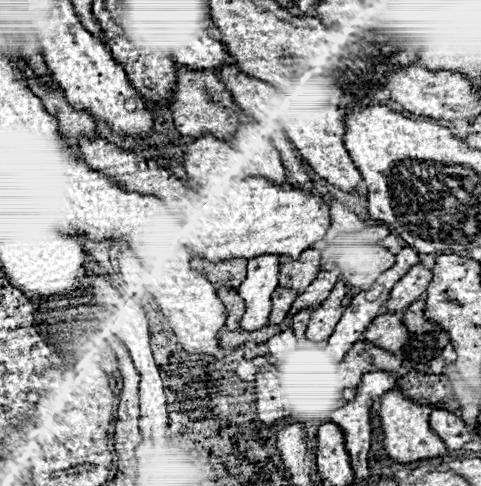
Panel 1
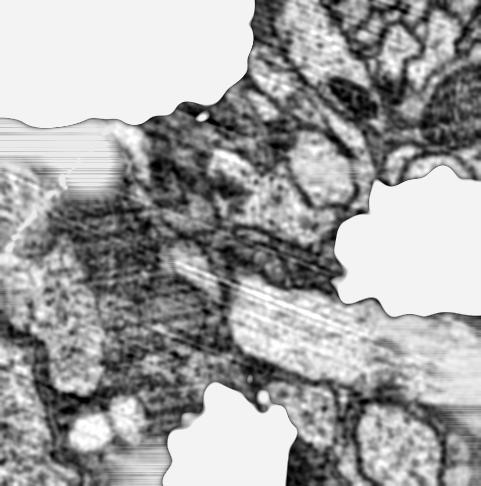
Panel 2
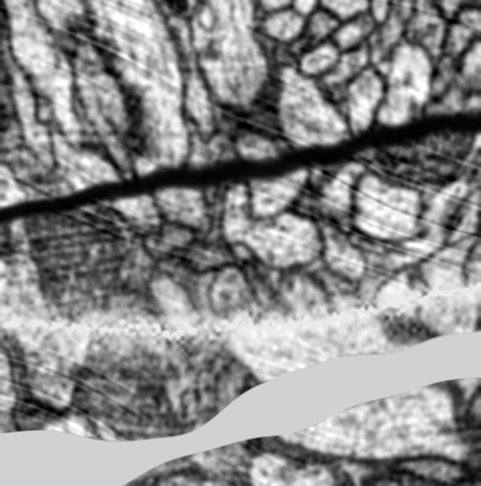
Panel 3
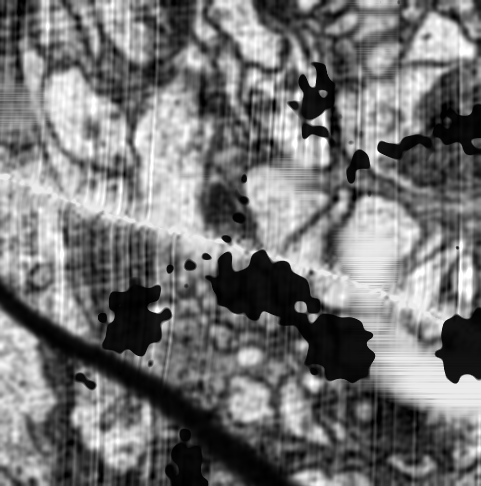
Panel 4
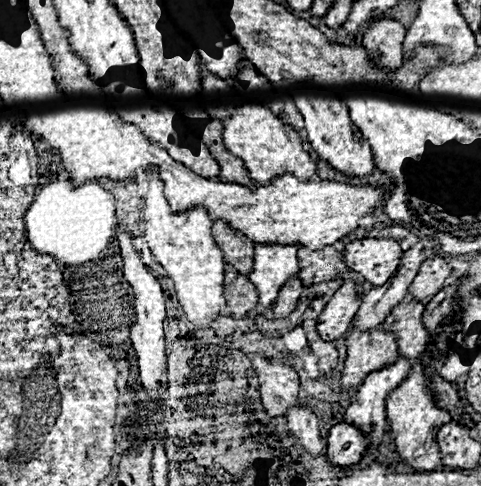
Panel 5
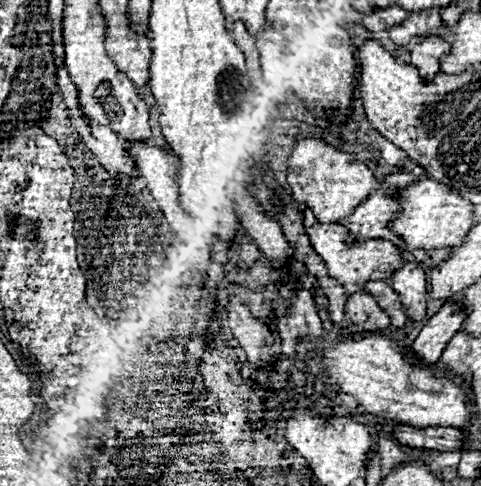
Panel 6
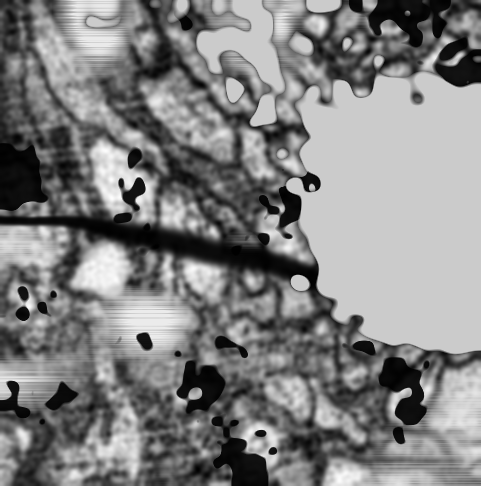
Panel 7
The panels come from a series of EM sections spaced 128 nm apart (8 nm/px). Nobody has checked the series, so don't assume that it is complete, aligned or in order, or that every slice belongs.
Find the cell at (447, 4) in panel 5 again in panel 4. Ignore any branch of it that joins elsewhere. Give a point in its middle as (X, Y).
(438, 39)

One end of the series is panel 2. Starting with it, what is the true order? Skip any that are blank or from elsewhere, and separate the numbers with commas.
2, 3, 6, 4, 7, 5, 1

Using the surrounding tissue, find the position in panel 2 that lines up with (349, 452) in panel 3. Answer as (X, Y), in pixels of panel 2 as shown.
(360, 388)

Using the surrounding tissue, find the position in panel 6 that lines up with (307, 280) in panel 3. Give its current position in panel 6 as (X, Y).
(369, 288)

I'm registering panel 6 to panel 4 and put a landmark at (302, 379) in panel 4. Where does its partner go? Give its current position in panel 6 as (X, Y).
(314, 340)

